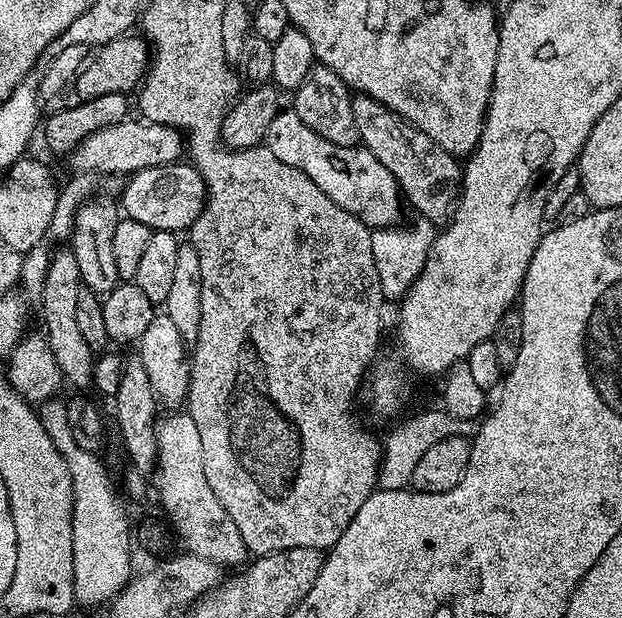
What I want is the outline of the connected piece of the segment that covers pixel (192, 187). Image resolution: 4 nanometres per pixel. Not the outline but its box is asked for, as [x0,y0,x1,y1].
[120,160,206,231]

